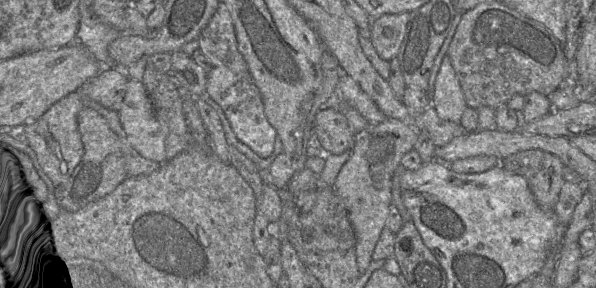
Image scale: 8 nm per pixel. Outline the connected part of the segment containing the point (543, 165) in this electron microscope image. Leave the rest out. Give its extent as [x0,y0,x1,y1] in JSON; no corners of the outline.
[501,149,565,211]

